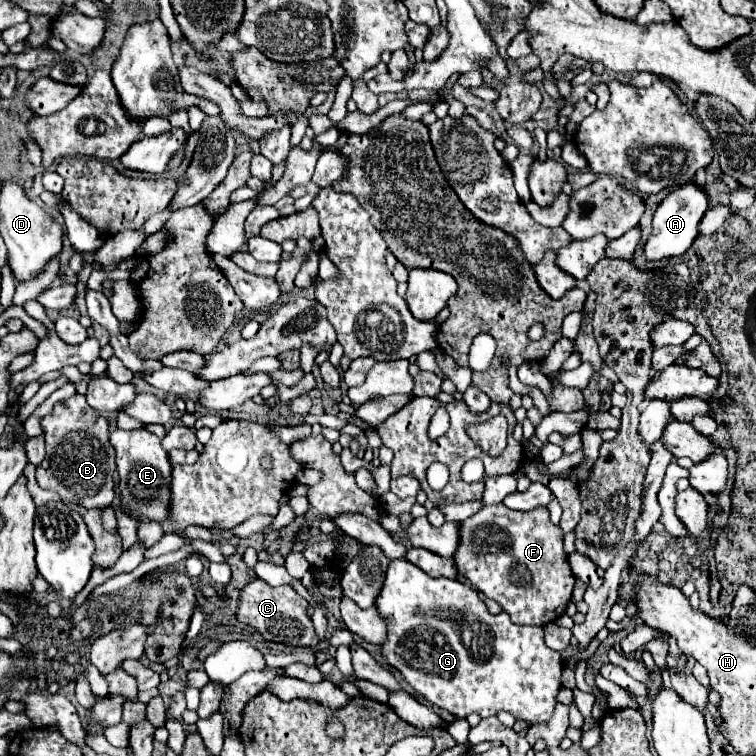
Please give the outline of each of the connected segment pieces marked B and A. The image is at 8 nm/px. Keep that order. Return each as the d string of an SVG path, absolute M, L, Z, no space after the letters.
M75 394L69 400L57 402L53 410L41 418L41 428L45 436L45 460L37 466L37 484L45 490L57 492L65 502L75 502L83 508L109 508L115 498L115 450L109 442L109 424L107 420L89 408L85 396Z
M683 184L683 186L677 186L673 192L669 192L653 214L653 224L651 224L653 230L643 246L645 260L657 262L663 258L677 258L685 254L693 244L693 240L697 238L697 226L703 214L707 212L707 208L709 208L707 194L699 190L695 184Z

